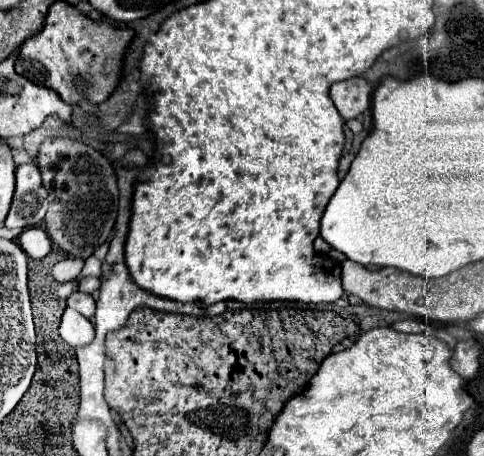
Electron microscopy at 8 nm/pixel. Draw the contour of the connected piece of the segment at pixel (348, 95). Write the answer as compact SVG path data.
M355 76L333 84L329 90L329 96L335 108L339 110L339 114L343 116L343 120L351 120L367 110L371 92L373 92L373 86L365 78Z

